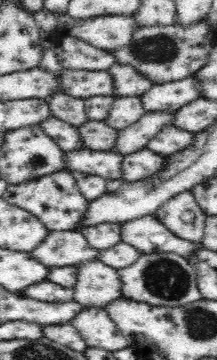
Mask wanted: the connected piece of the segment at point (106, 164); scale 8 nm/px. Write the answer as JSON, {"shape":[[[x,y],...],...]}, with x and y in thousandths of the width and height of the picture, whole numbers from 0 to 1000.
{"shape":[[[392,408],[336,422],[295,419],[290,433],[295,469],[323,478],[465,489],[498,500],[567,500],[558,447],[567,447],[558,431],[493,419],[429,419]]]}

